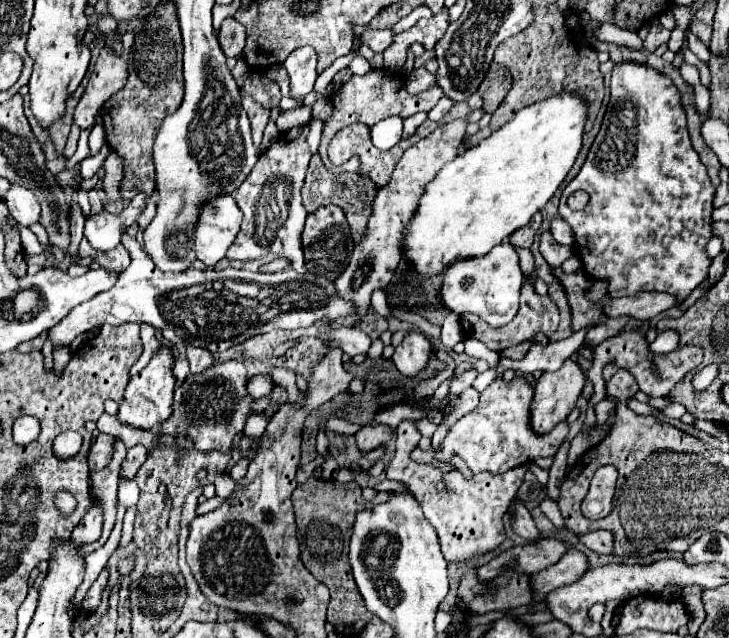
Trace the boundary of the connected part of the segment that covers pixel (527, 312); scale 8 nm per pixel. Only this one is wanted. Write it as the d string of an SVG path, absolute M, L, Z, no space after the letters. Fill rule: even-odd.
M525 277L525 283L521 287L521 307L519 307L519 313L515 315L515 319L511 323L507 323L505 327L489 327L483 319L479 319L479 315L461 315L463 333L467 337L475 337L475 339L483 341L493 351L503 351L505 347L519 345L521 339L533 339L533 335L537 331L541 331L545 335L553 335L559 327L559 309L549 295L539 295L533 285L535 285L535 279Z

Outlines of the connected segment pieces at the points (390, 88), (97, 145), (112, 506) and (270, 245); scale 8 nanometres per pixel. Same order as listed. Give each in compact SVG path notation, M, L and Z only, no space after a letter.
M373 69L369 71L367 75L359 77L359 75L353 75L349 83L343 85L343 89L337 93L337 97L331 99L331 105L333 105L333 117L325 123L325 129L323 129L323 139L321 139L321 145L319 145L319 155L325 163L325 167L329 171L335 171L335 173L357 173L359 171L359 161L347 161L345 165L341 167L335 167L329 159L327 159L327 147L329 147L329 141L335 137L337 131L341 131L343 127L351 125L351 123L365 123L369 127L373 127L375 123L379 123L381 119L387 119L391 115L401 115L401 117L409 117L417 111L431 111L435 107L435 103L443 97L443 91L441 87L433 87L417 97L409 95L403 87L403 77L397 75L397 73L391 73L391 71L385 71L385 69Z
M102 124L95 125L90 132L88 145L90 148L90 157L96 155L102 146L106 144L106 133Z
M117 441L115 443L115 453L113 453L113 459L109 461L109 465L100 471L90 473L91 495L103 499L105 519L103 519L101 537L93 544L84 546L81 549L83 555L89 555L91 551L99 549L107 541L107 537L109 537L113 525L115 525L115 515L117 515L117 475L121 471L121 463L125 459L125 453L127 453L125 445L121 441Z
M309 123L281 133L279 139L265 153L261 153L259 161L251 169L251 175L247 175L247 179L235 191L235 201L243 211L243 223L237 239L227 251L229 259L261 259L265 255L277 255L289 261L289 269L295 269L299 273L305 271L301 231L307 211L301 203L299 191L303 187L303 179L311 159L307 135Z

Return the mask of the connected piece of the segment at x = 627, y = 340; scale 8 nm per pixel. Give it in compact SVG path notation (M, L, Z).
M621 331L619 335L615 335L615 337L603 341L601 345L597 345L597 349L593 353L591 381L595 385L595 393L593 393L593 399L591 399L591 407L603 399L601 371L603 371L603 365L609 363L609 361L617 363L621 369L627 369L635 377L639 389L643 393L647 393L649 397L663 397L663 395L667 395L671 391L671 387L675 387L675 383L679 379L685 377L685 373L693 371L701 363L701 359L703 359L703 349L701 347L681 345L681 347L677 347L671 353L651 353L649 341L647 341L647 337L641 331L629 331L629 333Z

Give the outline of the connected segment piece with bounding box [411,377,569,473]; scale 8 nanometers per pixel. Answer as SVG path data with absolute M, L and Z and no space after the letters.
M513 377L511 381L495 379L483 393L479 405L463 415L455 427L447 433L439 451L421 451L418 447L411 453L411 459L418 463L430 464L431 459L443 462L443 453L459 455L473 473L489 471L489 473L505 473L507 469L525 465L539 457L555 457L561 447L565 435L569 433L569 423L561 421L547 435L539 435L531 427L531 401L535 395L535 387L527 383L523 377Z

